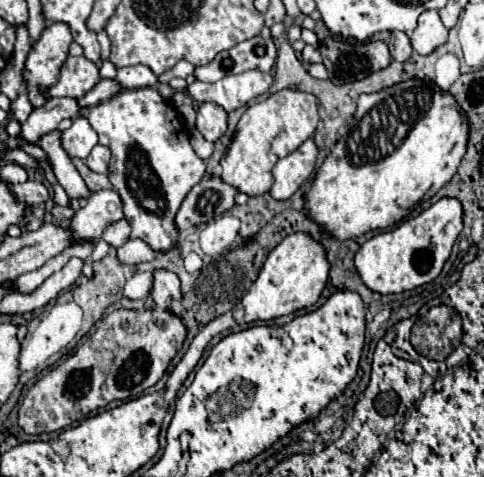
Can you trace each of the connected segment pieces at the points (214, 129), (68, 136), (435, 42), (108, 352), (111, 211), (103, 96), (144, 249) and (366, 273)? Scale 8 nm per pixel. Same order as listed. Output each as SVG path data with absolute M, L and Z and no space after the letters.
M205 102L197 110L197 130L205 140L217 142L227 130L227 112L213 102Z
M83 116L73 118L71 128L61 132L61 146L71 158L87 158L95 144L97 144L97 132Z
M425 10L425 14L419 16L419 24L411 34L411 46L419 54L431 54L437 46L445 44L447 40L447 28L443 26L437 10Z
M113 310L109 316L101 320L95 332L89 334L89 340L85 340L75 354L71 354L63 364L53 368L49 374L45 374L35 386L27 392L27 396L21 402L19 408L19 426L27 434L41 434L41 432L55 432L71 426L73 422L83 420L89 412L95 412L101 406L107 406L113 400L133 400L145 394L147 388L159 382L159 378L165 374L169 362L179 352L187 338L185 322L181 322L181 316L169 312L169 310Z
M101 190L93 192L93 196L89 196L87 206L75 212L69 230L77 244L85 240L99 240L105 228L121 218L123 204L119 194L115 190Z
M99 80L99 82L95 84L95 88L91 88L85 96L81 96L81 98L77 100L77 104L79 104L81 108L89 108L89 106L95 106L95 104L111 98L111 96L117 94L117 92L121 92L121 86L119 86L115 80Z
M127 240L127 242L117 250L117 254L119 254L119 260L121 260L123 264L151 262L151 260L155 260L155 258L159 256L151 246L147 246L147 244L141 242L141 240Z
M441 198L419 216L403 220L393 230L379 232L355 254L355 266L367 288L379 294L413 290L435 280L447 262L457 236L463 230L463 206L457 198Z

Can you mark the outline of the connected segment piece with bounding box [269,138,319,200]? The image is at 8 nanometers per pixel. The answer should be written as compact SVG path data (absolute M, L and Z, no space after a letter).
M309 138L295 152L281 158L273 168L275 182L273 182L269 194L275 200L291 198L301 188L301 184L305 180L309 180L309 176L313 174L317 154L319 154L319 148L317 148L315 140Z

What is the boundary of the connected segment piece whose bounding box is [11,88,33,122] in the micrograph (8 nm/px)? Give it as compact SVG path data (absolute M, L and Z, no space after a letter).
M23 88L23 90L19 92L19 98L11 104L11 112L13 112L13 116L15 116L19 122L25 122L25 118L31 114L31 110L33 110L33 106L31 106L31 102L29 102L27 90Z

